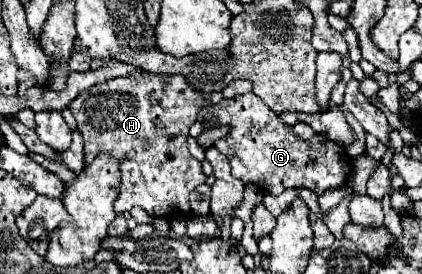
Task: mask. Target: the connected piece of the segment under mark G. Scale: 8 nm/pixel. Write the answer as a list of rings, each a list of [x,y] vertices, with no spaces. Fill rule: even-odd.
[[[253,92],[247,94],[239,94],[233,96],[229,100],[221,100],[219,104],[211,104],[205,110],[203,116],[205,122],[205,130],[209,128],[219,128],[219,126],[227,126],[229,132],[227,136],[223,136],[221,140],[217,140],[213,146],[227,156],[231,168],[233,168],[233,176],[239,178],[245,186],[259,186],[263,192],[277,196],[281,192],[285,192],[287,188],[309,188],[313,190],[317,196],[321,196],[323,192],[327,192],[329,188],[339,188],[349,180],[351,174],[351,162],[349,156],[345,154],[345,148],[341,144],[335,144],[333,140],[317,134],[311,140],[301,140],[293,134],[291,126],[283,124],[283,120],[275,114],[271,114],[271,110],[267,110],[267,106],[263,106],[263,102],[259,102],[259,98],[255,98]]]

